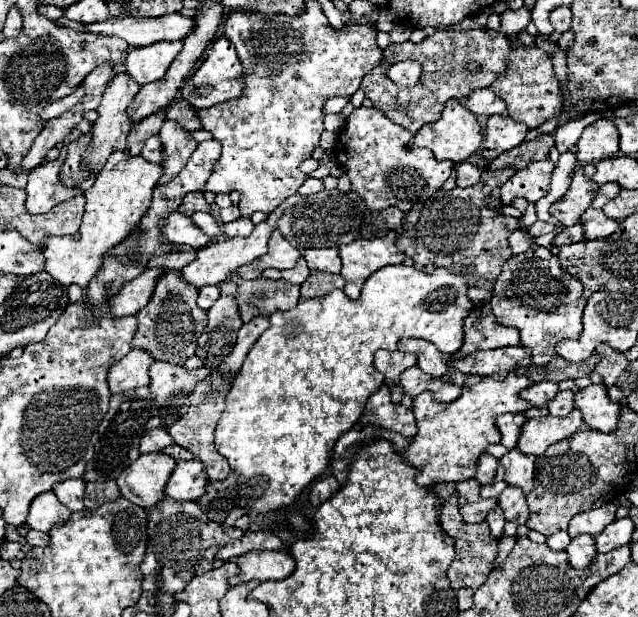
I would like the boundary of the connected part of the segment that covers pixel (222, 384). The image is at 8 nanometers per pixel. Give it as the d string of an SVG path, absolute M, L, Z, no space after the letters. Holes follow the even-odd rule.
M216 373L210 375L206 381L196 385L196 389L192 393L192 405L190 405L188 413L168 429L168 433L172 435L176 445L188 449L190 453L196 455L196 459L200 459L206 465L210 481L224 481L230 473L228 461L214 447L214 427L216 427L216 423L218 423L218 419L224 411L224 397L228 395L230 385L232 385L232 379L226 381L222 375L216 375ZM210 387L214 387L214 391L208 391Z

